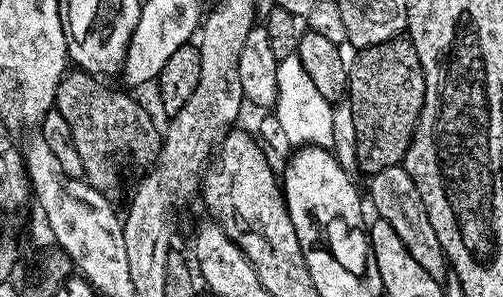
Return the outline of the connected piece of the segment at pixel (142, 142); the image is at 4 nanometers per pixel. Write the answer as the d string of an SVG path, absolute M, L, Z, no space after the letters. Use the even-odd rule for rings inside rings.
M68 70L55 94L54 110L69 122L87 185L109 195L119 183L119 173L109 157L125 157L142 169L149 169L160 156L163 133L152 115L135 98L100 83L87 71Z

